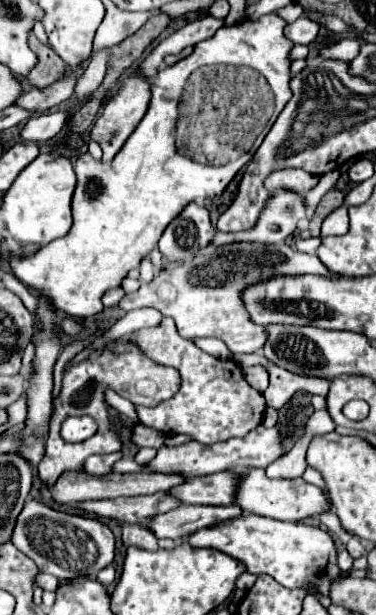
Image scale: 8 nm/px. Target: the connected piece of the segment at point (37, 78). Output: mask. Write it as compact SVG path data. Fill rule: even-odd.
M29 33L29 47L37 53L37 59L39 59L35 69L27 75L31 87L49 87L51 83L55 83L55 79L63 77L65 63L61 61L61 57L53 49L43 45L35 37L35 33Z

